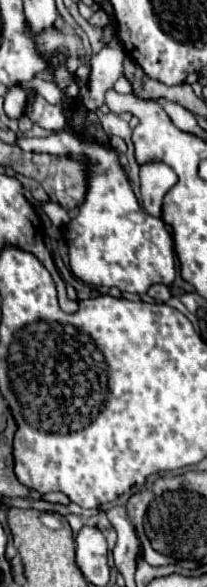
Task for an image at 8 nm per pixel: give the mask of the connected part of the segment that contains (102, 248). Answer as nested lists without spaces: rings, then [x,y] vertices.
[[[57,132],[47,138],[19,138],[17,146],[29,152],[37,154],[53,154],[53,156],[65,156],[77,162],[83,162],[87,168],[87,194],[83,200],[83,206],[79,206],[77,216],[67,224],[67,246],[69,246],[69,264],[77,278],[81,278],[87,284],[93,286],[117,286],[121,292],[131,294],[145,294],[149,286],[153,284],[167,284],[175,280],[175,252],[173,252],[173,238],[161,218],[149,216],[137,202],[133,188],[129,184],[129,178],[125,170],[119,164],[119,156],[113,148],[97,144],[97,142],[83,142],[71,132]]]

